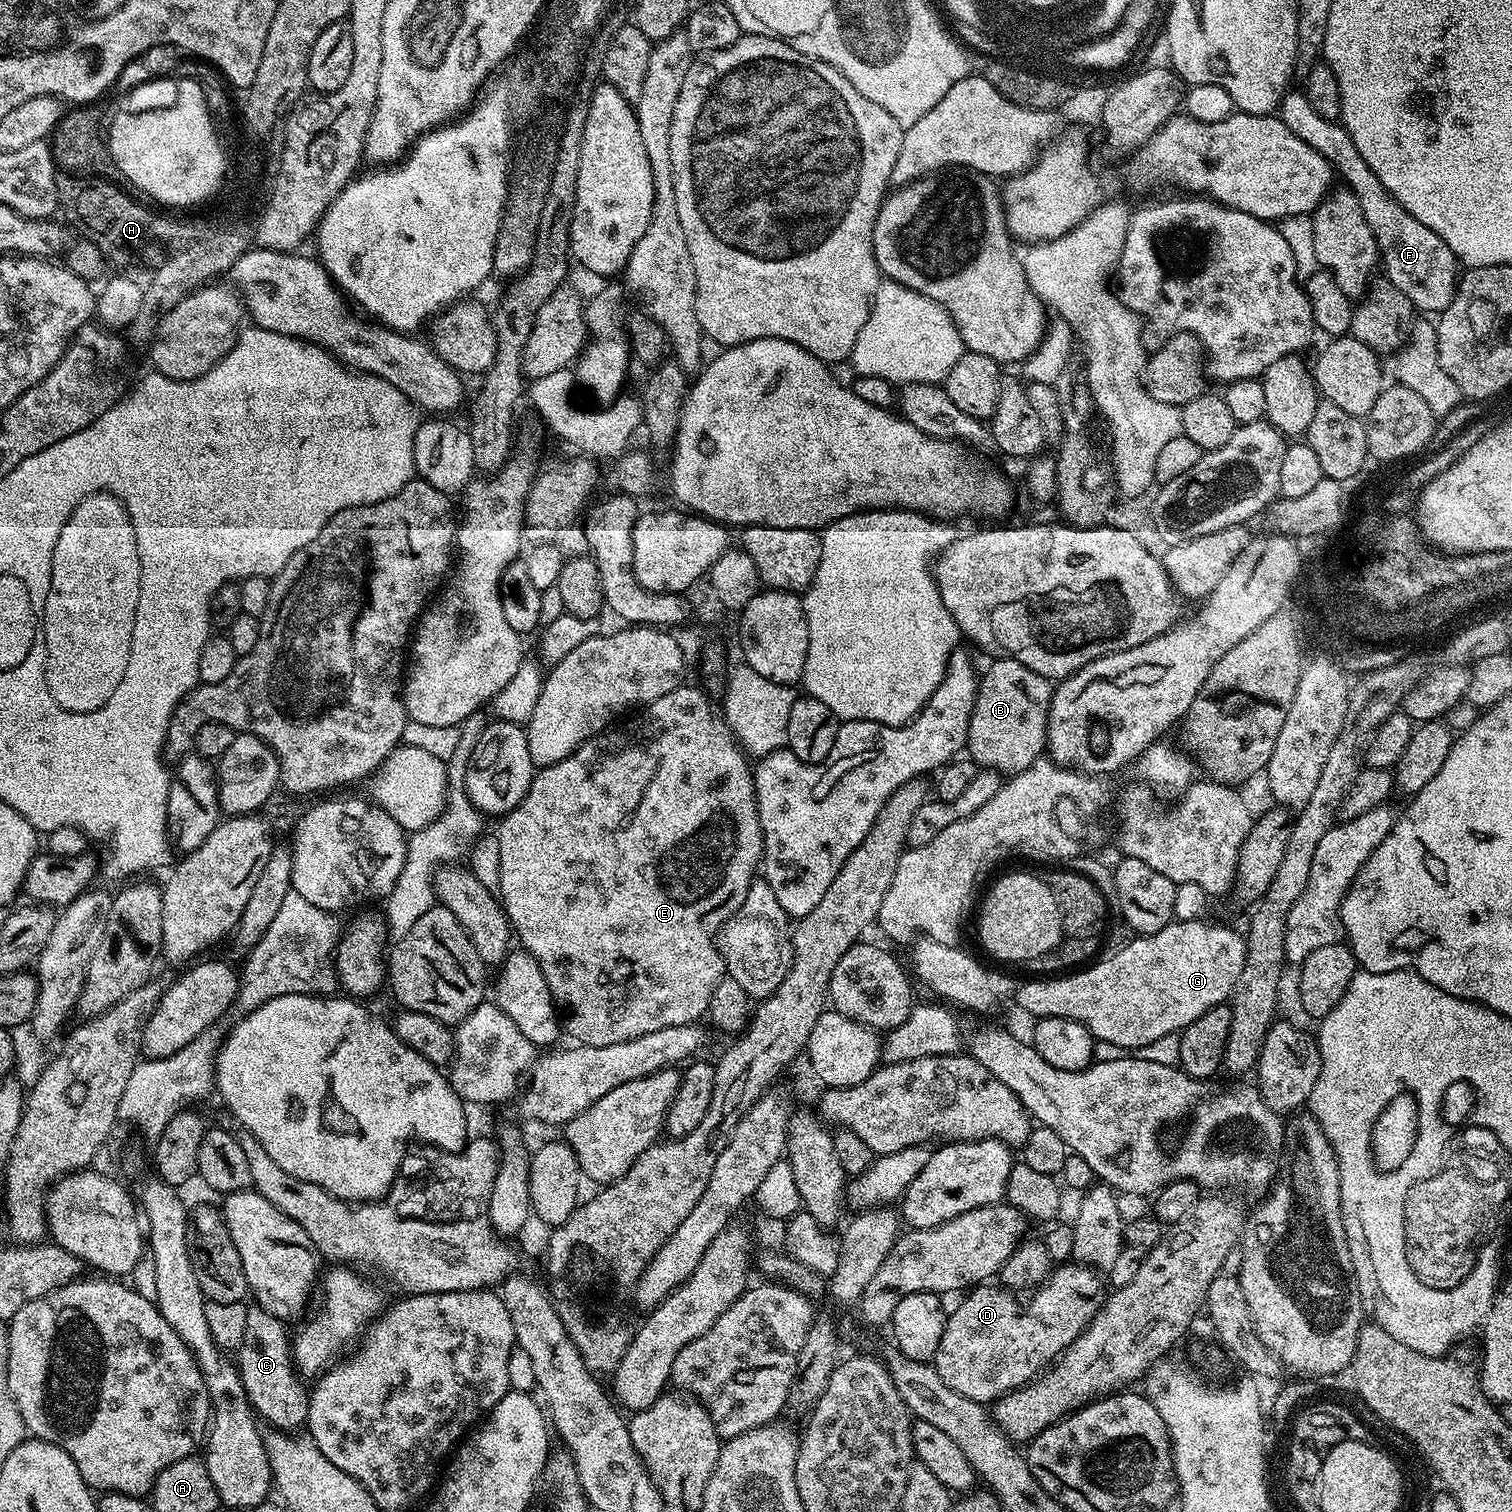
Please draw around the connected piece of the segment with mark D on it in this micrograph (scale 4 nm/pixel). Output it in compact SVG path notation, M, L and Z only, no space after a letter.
M1064 1262L1053 1267L1043 1284L1031 1293L1032 1300L1025 1304L1016 1301L1017 1293L1003 1286L976 1286L956 1309L951 1309L945 1322L945 1333L934 1359L934 1367L942 1382L950 1390L958 1390L966 1398L985 1406L991 1405L1014 1388L1022 1388L1032 1383L1049 1366L1060 1359L1060 1355L1072 1345L1074 1338L1086 1330L1096 1311L1106 1299L1105 1281L1095 1268L1079 1262Z

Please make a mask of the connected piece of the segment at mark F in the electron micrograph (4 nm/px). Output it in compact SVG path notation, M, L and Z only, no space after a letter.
M1289 90L1285 92L1280 100L1278 109L1280 121L1294 133L1297 138L1302 138L1306 146L1314 146L1322 158L1326 158L1332 164L1335 175L1340 176L1343 183L1358 198L1358 206L1362 206L1362 214L1366 214L1366 222L1376 239L1376 245L1380 251L1382 261L1382 272L1387 280L1391 282L1406 298L1410 298L1413 309L1417 313L1433 312L1439 314L1450 306L1450 302L1456 293L1458 283L1458 261L1455 254L1430 230L1430 226L1422 226L1414 214L1406 211L1399 202L1378 182L1374 170L1366 163L1366 158L1354 146L1354 138L1344 125L1335 121L1322 118L1314 106L1304 97L1303 91Z

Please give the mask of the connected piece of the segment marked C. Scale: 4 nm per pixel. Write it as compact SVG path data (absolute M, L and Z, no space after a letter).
M249 1307L246 1331L242 1334L242 1346L238 1349L238 1367L253 1413L273 1429L292 1434L308 1423L309 1393L300 1385L301 1377L292 1362L290 1332L284 1328L287 1328L285 1321L274 1318L274 1314L265 1308Z

